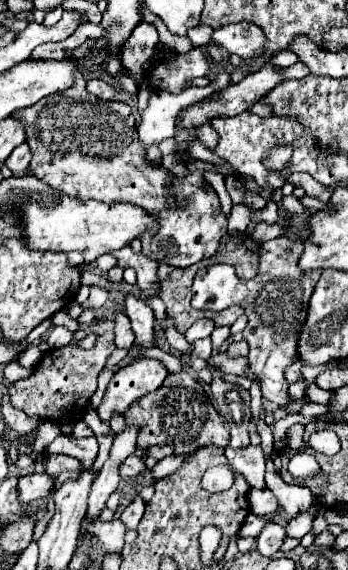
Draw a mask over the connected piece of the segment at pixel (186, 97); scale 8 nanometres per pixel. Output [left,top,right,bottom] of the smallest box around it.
[138,73,230,147]

